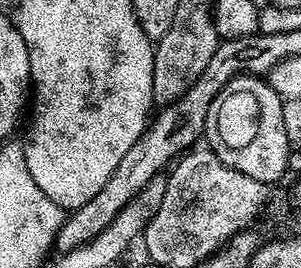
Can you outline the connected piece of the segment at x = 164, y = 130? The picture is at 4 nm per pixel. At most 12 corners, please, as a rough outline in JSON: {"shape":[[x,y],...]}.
{"shape":[[242,38],[130,146],[106,186],[67,215],[69,250],[89,244],[177,157],[205,135],[208,92],[247,61]]}

